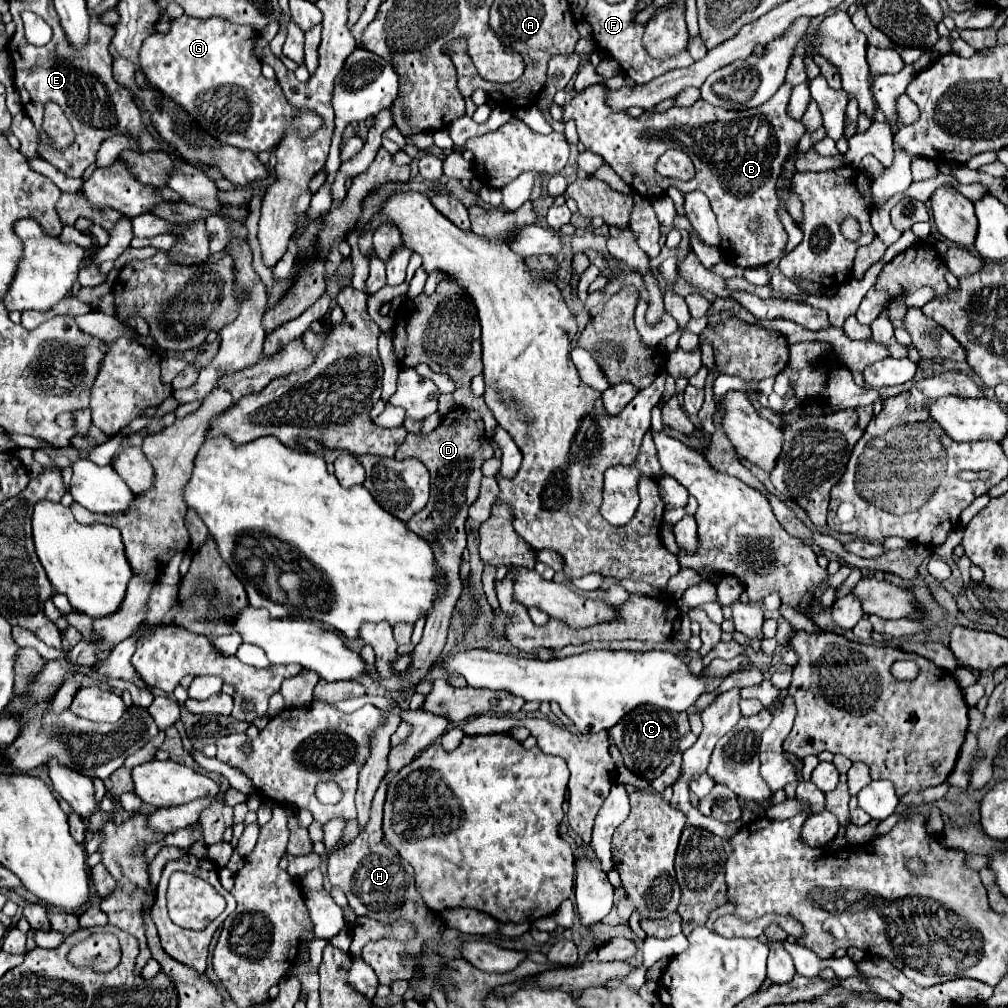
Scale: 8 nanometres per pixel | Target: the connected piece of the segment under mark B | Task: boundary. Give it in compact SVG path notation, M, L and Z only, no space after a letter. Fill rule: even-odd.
M602 81L574 95L570 105L564 107L564 121L574 119L584 147L600 155L622 181L642 197L664 195L670 185L680 189L682 195L694 189L706 193L718 217L722 233L720 251L724 259L748 269L778 259L788 241L786 229L778 217L780 203L776 197L776 179L790 149L804 135L804 125L786 113L790 93L792 85L784 83L772 101L748 111L716 109L704 99L698 99L684 109L672 107L662 113L644 111L642 117L630 117L624 111L610 109L606 103L606 83ZM666 149L680 149L694 161L694 179L684 183L656 175L654 163ZM752 221L758 221L762 231L750 231Z

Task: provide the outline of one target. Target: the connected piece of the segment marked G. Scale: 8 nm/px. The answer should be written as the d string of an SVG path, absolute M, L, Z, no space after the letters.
M184 15L172 21L168 33L150 35L144 41L140 65L156 89L184 107L220 143L260 153L276 147L290 131L300 131L300 139L312 137L322 127L322 117L316 111L292 107L280 83L262 75L262 63L252 53L256 39L258 33L248 25Z

